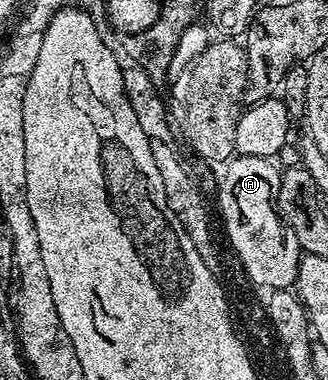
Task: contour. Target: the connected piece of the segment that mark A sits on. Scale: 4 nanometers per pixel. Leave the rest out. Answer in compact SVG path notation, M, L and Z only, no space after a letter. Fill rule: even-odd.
M235 156L225 166L226 174L221 174L220 184L216 194L218 205L222 208L220 218L224 226L224 233L230 236L228 245L243 261L247 278L258 285L263 285L266 291L275 289L290 289L298 274L298 259L300 250L296 243L296 235L282 220L278 212L278 196L280 195L280 179L282 178L279 166L268 157Z

